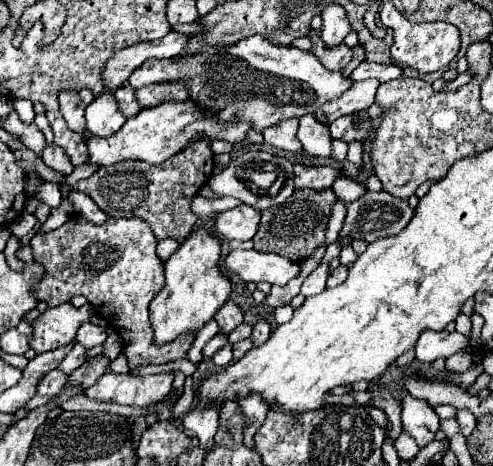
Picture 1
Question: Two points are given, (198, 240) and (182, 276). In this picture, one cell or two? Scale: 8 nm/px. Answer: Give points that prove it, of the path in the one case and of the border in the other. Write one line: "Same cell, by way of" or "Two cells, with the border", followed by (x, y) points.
Same cell, by way of (192, 258)

